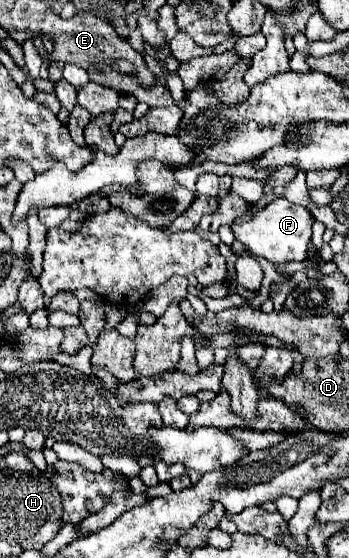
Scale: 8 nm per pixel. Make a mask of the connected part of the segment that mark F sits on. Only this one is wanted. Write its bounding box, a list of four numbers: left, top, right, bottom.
[232,199,312,263]

